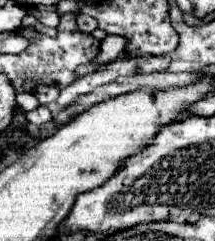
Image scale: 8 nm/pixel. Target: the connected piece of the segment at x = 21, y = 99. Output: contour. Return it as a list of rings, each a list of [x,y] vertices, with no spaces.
[[[18,92],[16,95],[18,106],[25,112],[32,111],[40,106],[37,98],[31,92]]]

